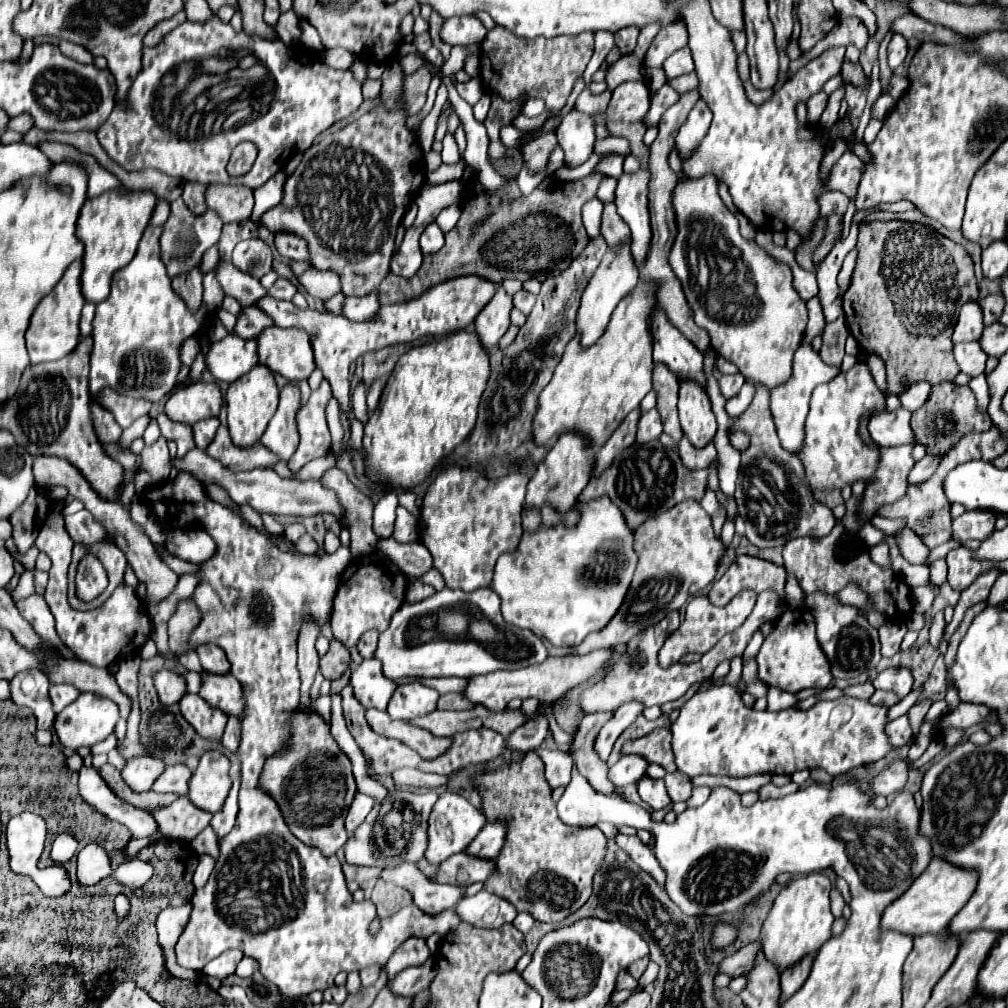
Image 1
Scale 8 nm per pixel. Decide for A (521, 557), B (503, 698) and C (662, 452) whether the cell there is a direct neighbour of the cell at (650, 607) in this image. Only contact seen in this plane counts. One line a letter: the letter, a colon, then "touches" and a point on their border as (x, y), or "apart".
A: touches (624, 597)
B: touches (589, 652)
C: touches (668, 509)

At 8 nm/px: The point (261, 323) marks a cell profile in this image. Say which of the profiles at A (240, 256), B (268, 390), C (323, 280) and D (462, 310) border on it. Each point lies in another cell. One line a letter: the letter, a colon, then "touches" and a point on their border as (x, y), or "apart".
A: apart
B: apart
C: apart
D: touches (266, 313)

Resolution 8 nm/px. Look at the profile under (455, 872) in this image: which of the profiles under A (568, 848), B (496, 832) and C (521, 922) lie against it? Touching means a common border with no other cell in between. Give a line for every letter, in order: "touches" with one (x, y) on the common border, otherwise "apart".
A: touches (493, 872)
B: touches (477, 857)
C: apart

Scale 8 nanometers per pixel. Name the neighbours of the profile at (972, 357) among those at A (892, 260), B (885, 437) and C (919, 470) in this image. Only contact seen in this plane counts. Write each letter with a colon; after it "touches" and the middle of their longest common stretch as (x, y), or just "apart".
A: touches (954, 359)
B: apart
C: apart

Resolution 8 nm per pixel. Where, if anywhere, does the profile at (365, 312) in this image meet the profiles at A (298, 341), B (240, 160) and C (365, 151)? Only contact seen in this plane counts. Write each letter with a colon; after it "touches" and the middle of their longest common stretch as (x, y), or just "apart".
A: apart
B: apart
C: touches (361, 296)

